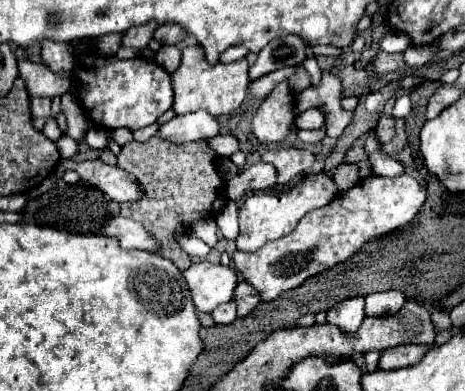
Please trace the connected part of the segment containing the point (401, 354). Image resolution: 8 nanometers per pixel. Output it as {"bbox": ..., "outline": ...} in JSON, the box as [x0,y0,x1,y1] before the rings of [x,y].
{"bbox":[379,344,427,370],"outline":[[[405,344],[405,346],[395,346],[389,350],[383,350],[381,358],[379,358],[379,368],[397,370],[397,368],[405,368],[405,366],[415,366],[421,362],[425,352],[427,352],[427,348],[417,346],[417,344]]]}

